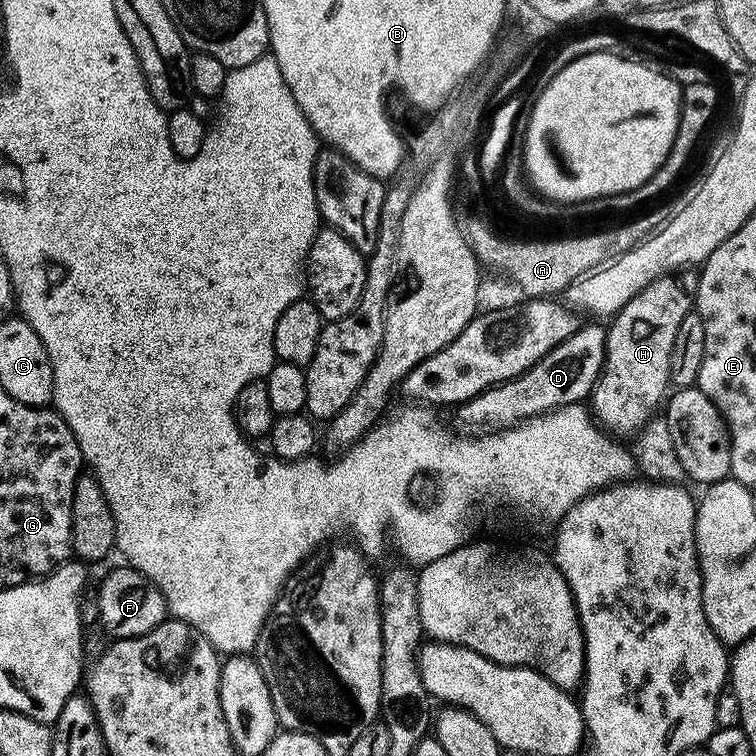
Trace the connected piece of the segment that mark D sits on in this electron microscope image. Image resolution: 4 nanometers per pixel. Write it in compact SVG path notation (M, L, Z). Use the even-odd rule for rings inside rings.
M598 322L583 323L568 339L546 353L535 365L520 376L480 393L469 402L459 405L456 416L461 429L472 434L485 430L512 428L521 420L539 416L563 405L581 403L587 399L596 384L605 360L607 329Z

